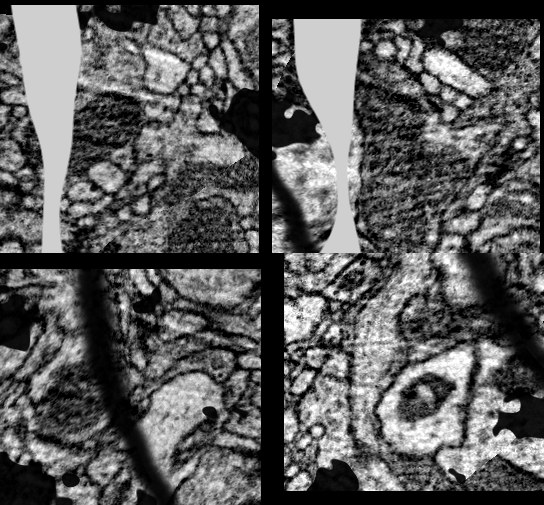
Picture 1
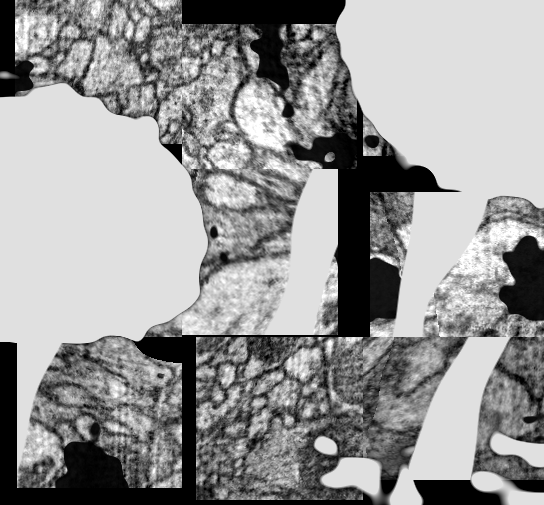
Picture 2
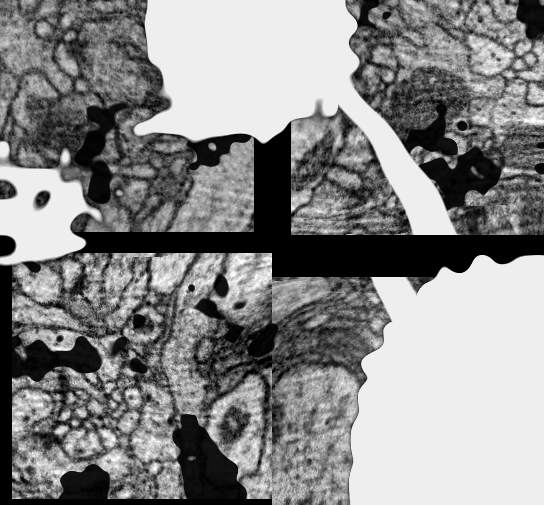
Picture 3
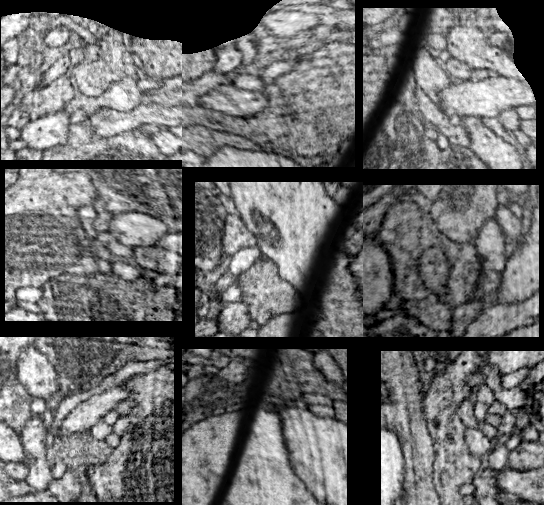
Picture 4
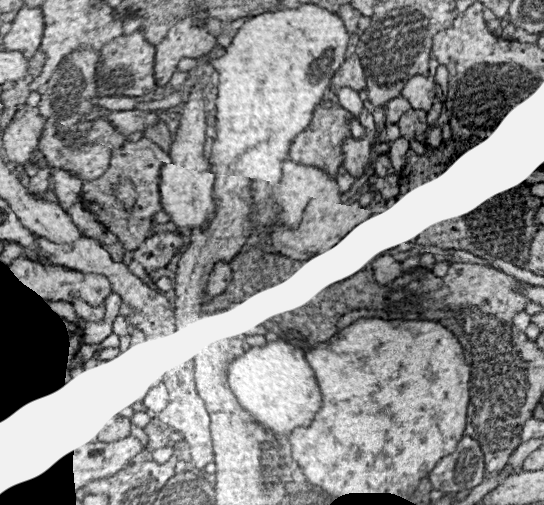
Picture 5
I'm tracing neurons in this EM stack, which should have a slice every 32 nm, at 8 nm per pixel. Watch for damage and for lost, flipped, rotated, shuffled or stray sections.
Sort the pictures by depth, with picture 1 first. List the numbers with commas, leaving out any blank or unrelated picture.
1, 3, 4, 5, 2

